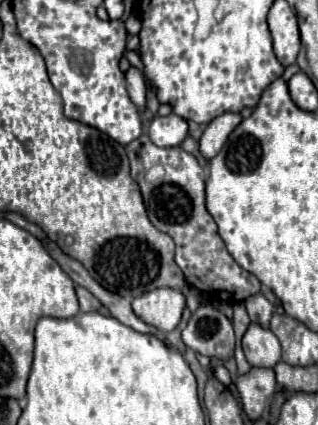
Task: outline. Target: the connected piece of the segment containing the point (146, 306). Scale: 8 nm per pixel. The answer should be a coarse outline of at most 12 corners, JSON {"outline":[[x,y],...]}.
{"outline":[[170,287],[132,301],[134,313],[158,331],[182,319],[186,297]]}

